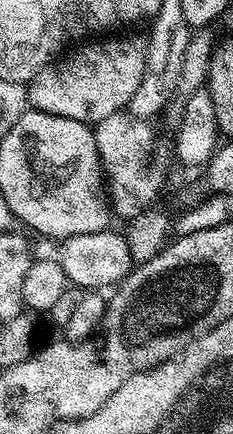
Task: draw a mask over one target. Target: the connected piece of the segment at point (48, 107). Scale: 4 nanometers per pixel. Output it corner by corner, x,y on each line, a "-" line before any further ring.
92,38
63,55
51,60
27,85
28,103
35,111
54,114
62,118
74,118
78,122
95,126
102,118
110,118
110,114
124,112
134,97
138,84
142,81
145,49
139,44
131,44
128,40
108,40
112,38

